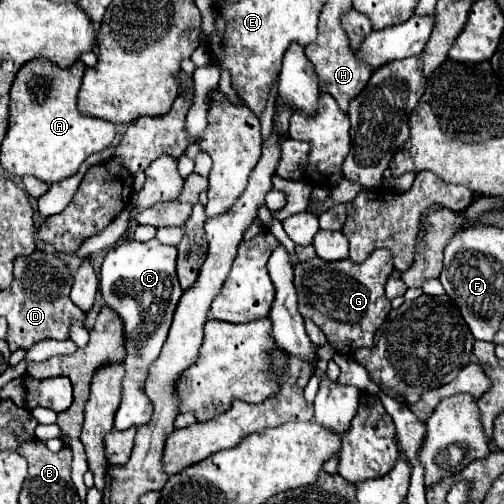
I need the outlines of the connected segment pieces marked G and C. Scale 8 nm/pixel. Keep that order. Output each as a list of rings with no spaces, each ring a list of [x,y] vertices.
[[[378,249],[364,263],[344,261],[324,261],[308,259],[294,265],[294,285],[298,291],[298,307],[304,319],[316,323],[332,349],[340,355],[352,357],[356,349],[370,347],[374,333],[384,323],[390,313],[390,301],[384,295],[384,283],[394,271],[394,259],[390,251]]]
[[[156,239],[146,243],[126,241],[108,251],[100,271],[100,293],[106,305],[118,313],[124,327],[124,381],[122,381],[122,403],[116,411],[114,427],[128,429],[146,425],[152,417],[152,401],[144,395],[148,379],[148,367],[160,355],[166,341],[176,303],[182,295],[182,287],[176,277],[176,247],[162,245]]]

